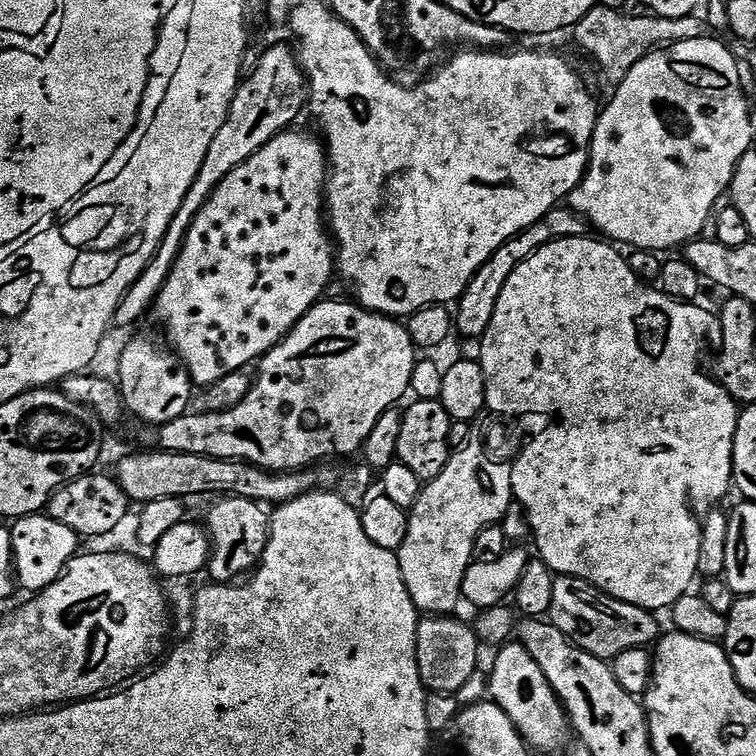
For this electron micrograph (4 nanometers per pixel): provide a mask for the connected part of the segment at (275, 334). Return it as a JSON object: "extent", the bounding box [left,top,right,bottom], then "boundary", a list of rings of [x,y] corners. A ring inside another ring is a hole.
{"extent":[154,131,334,386],"boundary":[[[296,131],[281,132],[270,142],[266,142],[266,146],[262,146],[262,150],[258,150],[249,160],[242,162],[242,166],[230,170],[230,174],[226,174],[226,178],[222,178],[222,182],[214,190],[214,194],[210,194],[206,206],[202,206],[202,210],[198,210],[198,218],[194,218],[194,222],[186,234],[182,250],[170,270],[170,278],[166,278],[166,286],[162,286],[162,290],[158,294],[154,305],[154,316],[160,319],[160,324],[164,327],[165,334],[168,335],[167,347],[180,359],[181,364],[188,371],[188,377],[192,380],[193,385],[207,386],[226,378],[226,374],[234,374],[255,365],[260,357],[265,356],[285,336],[290,334],[292,327],[315,304],[320,303],[322,297],[327,293],[324,291],[327,290],[332,276],[334,280],[334,244],[326,235],[326,181],[330,171],[326,159],[326,149],[323,143],[318,142],[317,137],[315,140],[314,137],[307,136],[304,132]]]}

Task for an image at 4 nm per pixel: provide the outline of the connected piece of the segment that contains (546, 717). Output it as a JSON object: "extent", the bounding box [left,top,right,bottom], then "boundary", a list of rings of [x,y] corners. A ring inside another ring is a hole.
{"extent":[487,642,570,752],"boundary":[[[508,642],[495,653],[496,661],[487,677],[487,691],[495,704],[510,718],[529,749],[540,752],[552,752],[564,740],[564,731],[570,728],[570,721],[564,711],[564,705],[554,694],[546,674],[538,670],[538,662],[526,654],[518,642]]]}

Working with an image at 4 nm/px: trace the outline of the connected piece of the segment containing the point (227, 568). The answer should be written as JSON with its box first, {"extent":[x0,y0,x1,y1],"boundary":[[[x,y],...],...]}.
{"extent":[206,496,270,584],"boundary":[[[230,496],[227,498],[220,498],[215,501],[216,505],[208,512],[208,524],[206,523],[206,531],[210,537],[210,559],[208,562],[208,567],[206,569],[207,575],[212,575],[211,579],[218,584],[235,584],[237,582],[243,581],[245,577],[256,571],[256,566],[260,562],[260,556],[266,550],[268,545],[268,530],[270,527],[270,516],[267,511],[261,505],[255,504],[252,500],[247,500],[241,496]]]}

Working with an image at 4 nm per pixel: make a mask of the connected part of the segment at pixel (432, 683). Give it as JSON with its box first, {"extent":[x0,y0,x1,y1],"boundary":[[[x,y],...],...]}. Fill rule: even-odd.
{"extent":[416,616,482,694],"boundary":[[[428,616],[416,625],[416,657],[420,680],[432,694],[457,694],[478,672],[476,651],[482,648],[476,639],[476,629],[471,623],[463,624],[457,618]]]}

